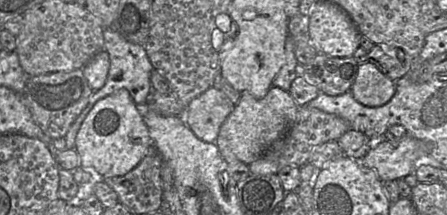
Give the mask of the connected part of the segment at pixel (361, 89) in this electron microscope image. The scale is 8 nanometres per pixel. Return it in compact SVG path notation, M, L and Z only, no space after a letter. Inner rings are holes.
M360 64L350 89L359 103L378 107L388 103L396 92L396 82L384 75L374 64Z

